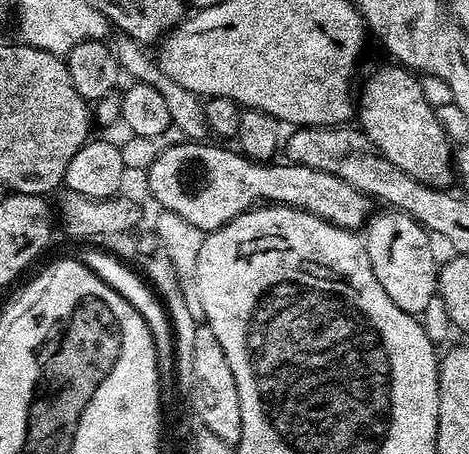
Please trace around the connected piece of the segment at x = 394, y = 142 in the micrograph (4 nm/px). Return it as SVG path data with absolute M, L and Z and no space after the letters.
M389 64L363 83L362 101L360 97L356 105L357 124L378 152L396 163L400 171L408 171L412 179L420 179L433 189L446 189L450 177L452 181L452 142L440 127L435 106L424 99L421 80L411 70Z

